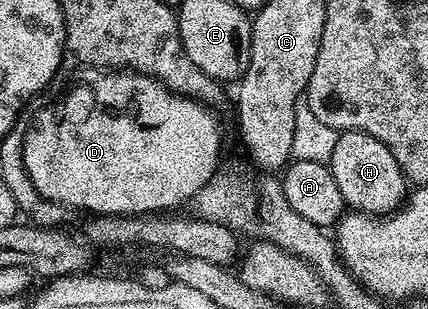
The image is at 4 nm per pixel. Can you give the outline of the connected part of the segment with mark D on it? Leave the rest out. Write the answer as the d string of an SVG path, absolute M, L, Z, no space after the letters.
M87 69L82 72L83 83L79 83L60 103L43 107L35 120L23 131L23 164L29 173L29 181L49 201L64 203L76 212L87 211L91 215L150 215L167 213L179 209L183 202L194 200L201 188L220 170L219 163L219 119L208 104L188 99L186 95L174 95L166 85L150 75L141 75L130 69Z

